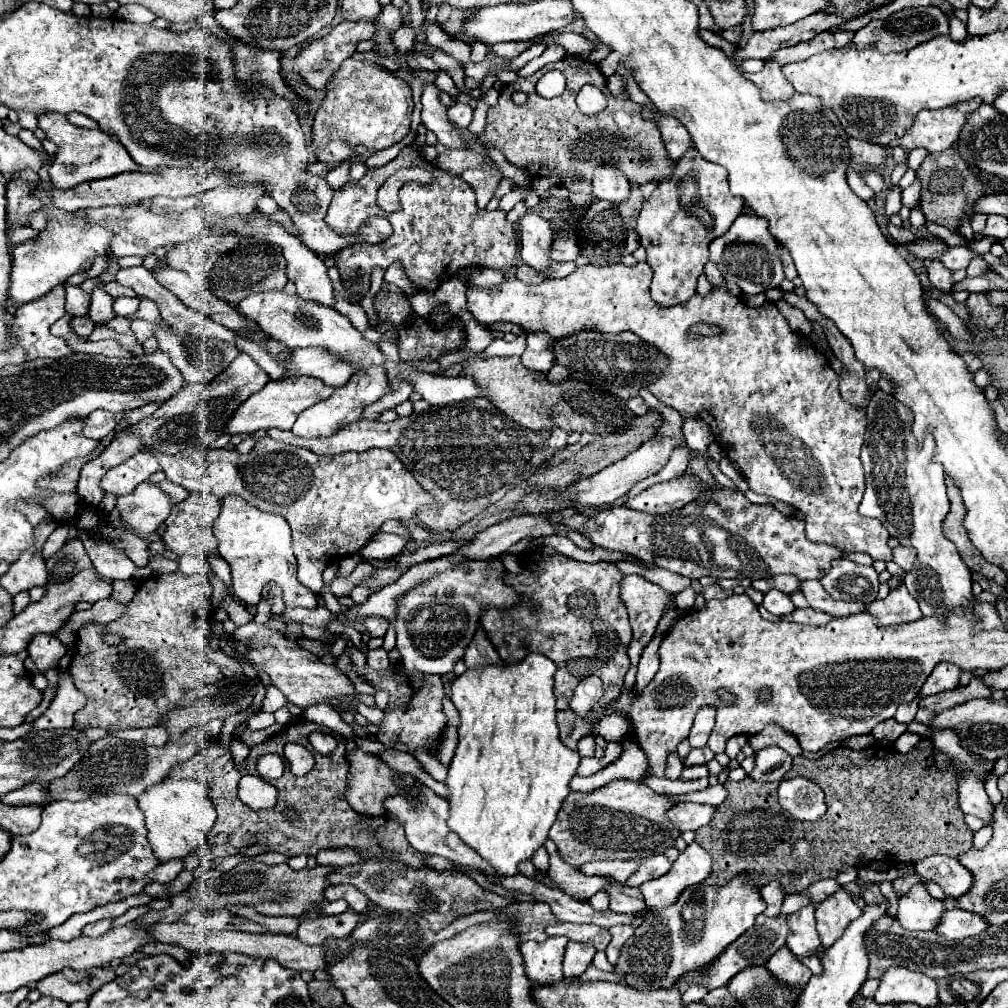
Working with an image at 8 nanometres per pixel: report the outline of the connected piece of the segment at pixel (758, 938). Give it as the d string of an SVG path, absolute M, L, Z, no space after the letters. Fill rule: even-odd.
M758 915L756 917L756 925L750 927L740 939L736 939L736 943L732 943L718 959L716 963L712 963L712 967L704 969L702 975L692 973L690 981L680 981L676 987L680 989L680 993L684 993L688 987L692 985L704 985L708 989L716 989L716 987L724 987L738 971L746 969L746 967L756 967L756 965L766 965L768 959L786 943L786 937L790 935L790 929L786 925L786 917L766 917L766 915Z

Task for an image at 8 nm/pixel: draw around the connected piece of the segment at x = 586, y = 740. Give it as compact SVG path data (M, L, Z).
M592 735L582 737L578 741L578 755L580 757L592 757L594 755L594 737Z

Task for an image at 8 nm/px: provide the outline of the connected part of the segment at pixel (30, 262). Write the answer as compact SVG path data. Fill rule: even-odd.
M44 207L44 213L52 217L48 221L48 229L42 231L36 239L20 243L12 251L12 271L10 271L10 287L8 299L12 303L28 303L44 297L52 287L64 283L68 277L78 273L84 263L92 263L96 255L106 253L110 247L112 233L104 227L90 227L86 219L80 219L68 211Z

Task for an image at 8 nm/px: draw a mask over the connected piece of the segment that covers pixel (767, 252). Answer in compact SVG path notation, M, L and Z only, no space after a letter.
M742 213L732 223L728 233L724 233L720 239L714 239L714 243L710 245L710 259L718 265L726 281L736 283L746 295L756 295L764 293L766 289L780 287L780 283L784 281L784 269L778 255L778 247L780 243L768 231L768 221L764 217Z

